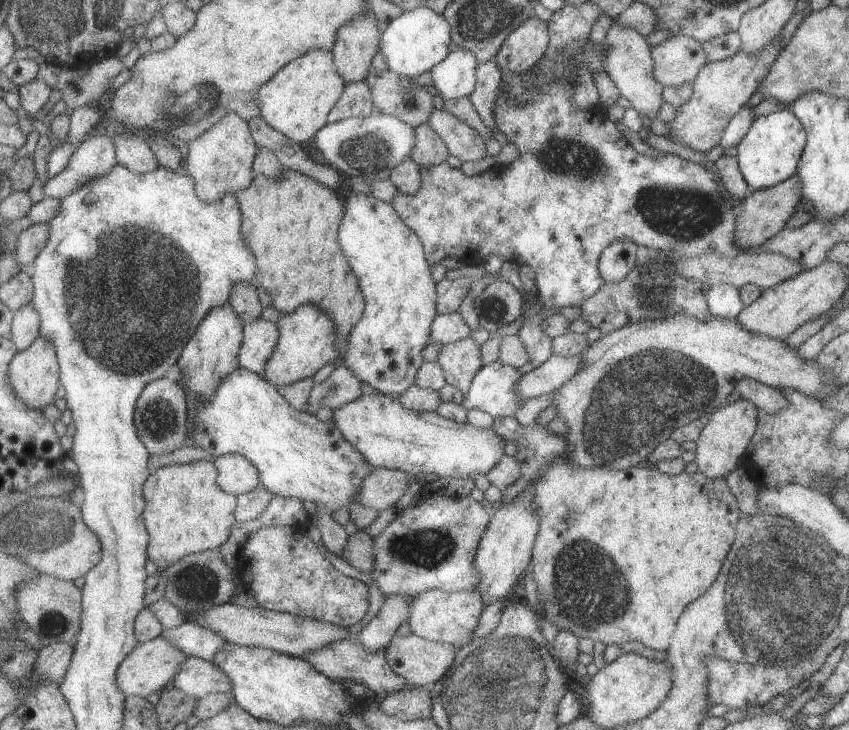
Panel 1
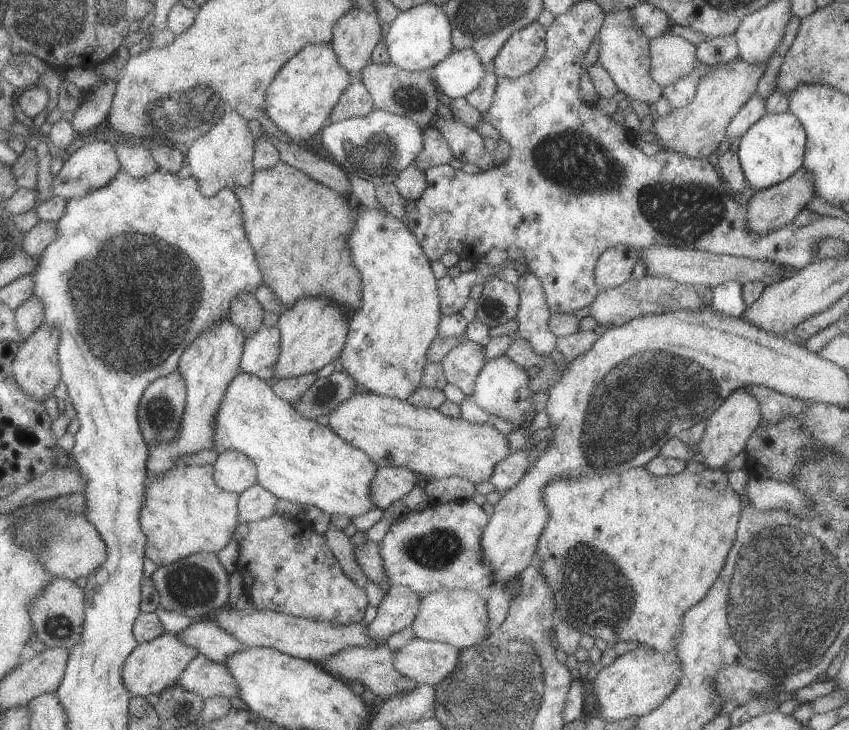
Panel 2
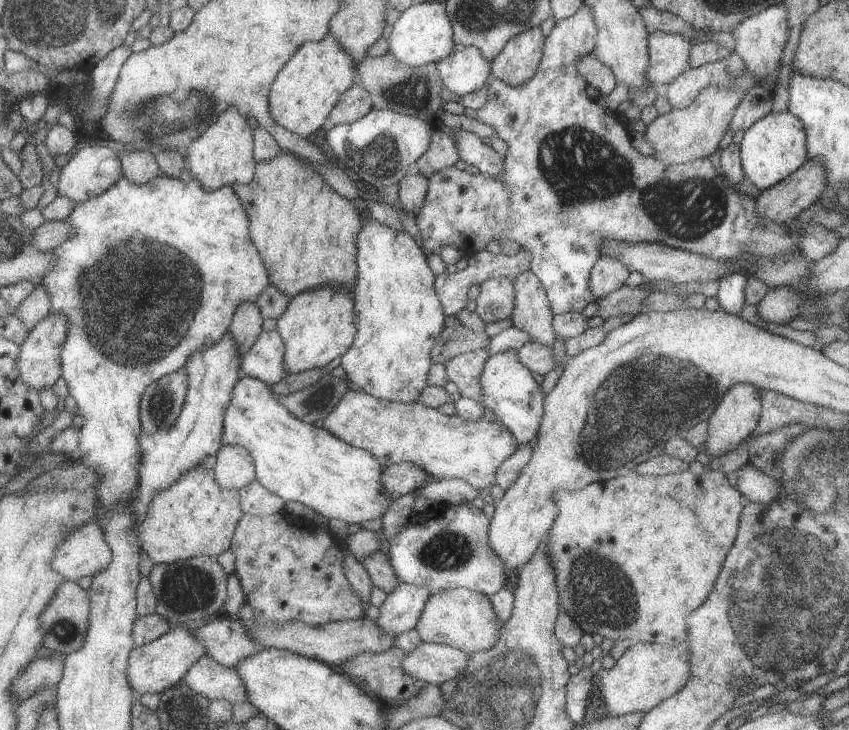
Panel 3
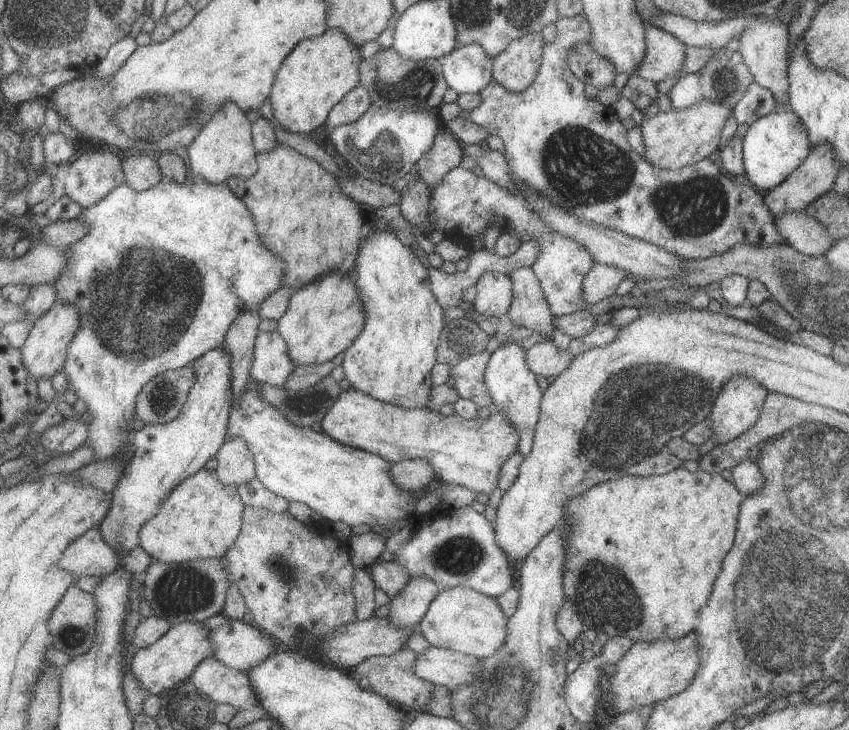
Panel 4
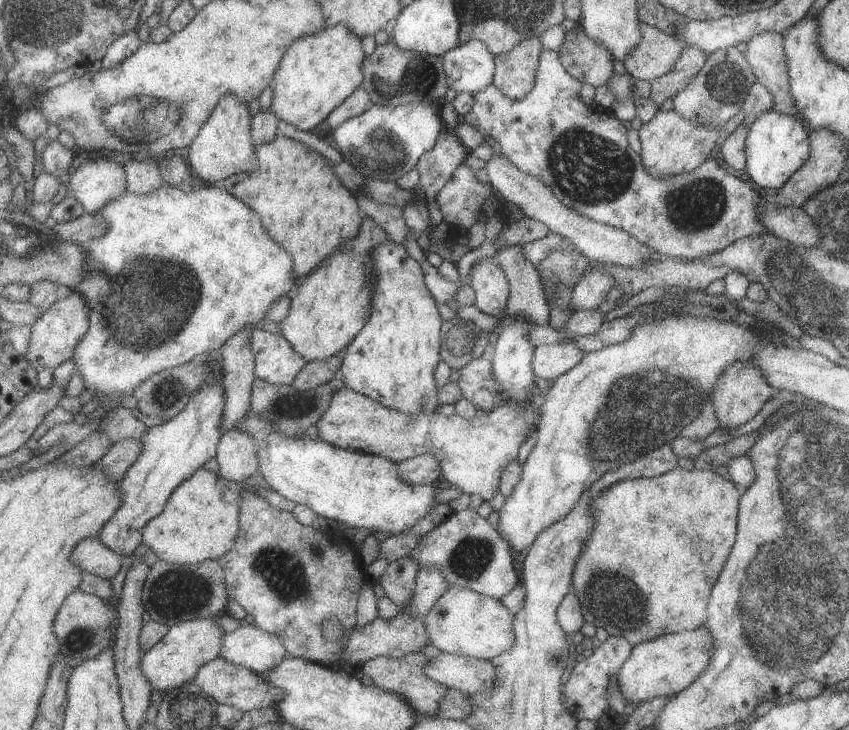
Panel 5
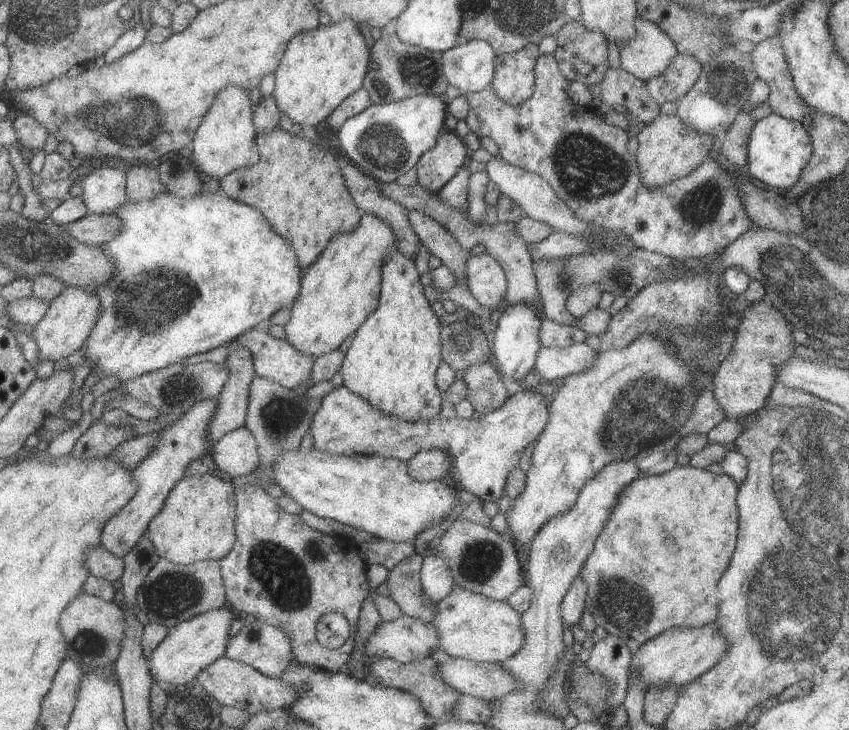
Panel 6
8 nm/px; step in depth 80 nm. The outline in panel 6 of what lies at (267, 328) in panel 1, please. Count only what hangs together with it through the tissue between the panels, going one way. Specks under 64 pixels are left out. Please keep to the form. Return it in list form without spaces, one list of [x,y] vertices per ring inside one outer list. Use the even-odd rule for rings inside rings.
[[[248,330],[235,341],[250,350],[254,358],[256,375],[274,380],[277,384],[288,389],[294,389],[310,380],[310,372],[312,372],[315,358],[298,351],[286,339],[278,340],[262,330]]]

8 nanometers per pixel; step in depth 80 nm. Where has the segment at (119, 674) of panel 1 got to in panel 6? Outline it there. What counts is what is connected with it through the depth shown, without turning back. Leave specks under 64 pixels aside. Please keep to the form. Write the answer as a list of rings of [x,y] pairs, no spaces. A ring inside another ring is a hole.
[[[228,605],[218,610],[200,614],[191,620],[169,628],[168,635],[147,658],[148,668],[154,680],[162,689],[171,690],[195,682],[198,672],[225,656],[230,634],[230,624],[237,617]]]

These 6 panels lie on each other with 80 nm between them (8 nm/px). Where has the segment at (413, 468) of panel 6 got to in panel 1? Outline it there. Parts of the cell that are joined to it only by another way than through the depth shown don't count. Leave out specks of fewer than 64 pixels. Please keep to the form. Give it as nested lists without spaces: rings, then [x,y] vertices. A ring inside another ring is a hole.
[[[374,467],[364,478],[358,502],[364,508],[380,512],[390,509],[409,488],[410,477],[406,472]]]

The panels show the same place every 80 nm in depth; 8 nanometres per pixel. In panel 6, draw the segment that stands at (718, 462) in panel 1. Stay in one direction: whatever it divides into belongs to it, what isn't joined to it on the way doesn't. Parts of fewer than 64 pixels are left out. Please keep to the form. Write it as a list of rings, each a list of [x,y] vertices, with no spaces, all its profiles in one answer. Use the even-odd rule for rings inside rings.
[[[753,302],[743,312],[735,312],[740,317],[740,324],[735,328],[736,340],[732,352],[718,367],[712,380],[717,403],[724,410],[726,419],[742,420],[758,412],[767,404],[772,387],[776,384],[776,368],[788,362],[796,355],[793,324],[774,306],[762,302]]]

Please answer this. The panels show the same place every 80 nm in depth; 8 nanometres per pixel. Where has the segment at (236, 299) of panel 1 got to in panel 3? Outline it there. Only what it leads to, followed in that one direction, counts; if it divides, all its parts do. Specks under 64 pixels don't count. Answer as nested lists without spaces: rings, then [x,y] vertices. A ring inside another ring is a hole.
[[[246,301],[236,309],[227,332],[232,335],[240,348],[239,359],[241,364],[248,349],[252,348],[258,335],[263,331],[262,322],[264,319],[256,303]]]

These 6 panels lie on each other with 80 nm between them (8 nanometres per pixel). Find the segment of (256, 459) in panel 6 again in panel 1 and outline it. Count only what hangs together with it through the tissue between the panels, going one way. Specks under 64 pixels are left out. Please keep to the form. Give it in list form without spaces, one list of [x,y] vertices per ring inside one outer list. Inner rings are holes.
[[[224,454],[216,458],[216,485],[227,494],[239,497],[261,485],[258,470],[240,454]]]

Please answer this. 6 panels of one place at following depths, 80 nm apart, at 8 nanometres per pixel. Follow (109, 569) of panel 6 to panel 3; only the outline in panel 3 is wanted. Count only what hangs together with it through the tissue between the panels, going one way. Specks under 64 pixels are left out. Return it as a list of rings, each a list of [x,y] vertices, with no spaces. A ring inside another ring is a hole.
[[[98,520],[74,531],[57,551],[54,566],[70,581],[93,577],[114,560],[111,545]]]

